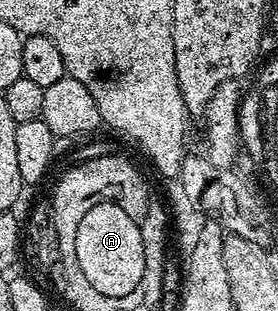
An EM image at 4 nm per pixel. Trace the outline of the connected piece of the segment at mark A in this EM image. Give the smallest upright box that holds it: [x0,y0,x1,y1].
[78,207,142,295]

